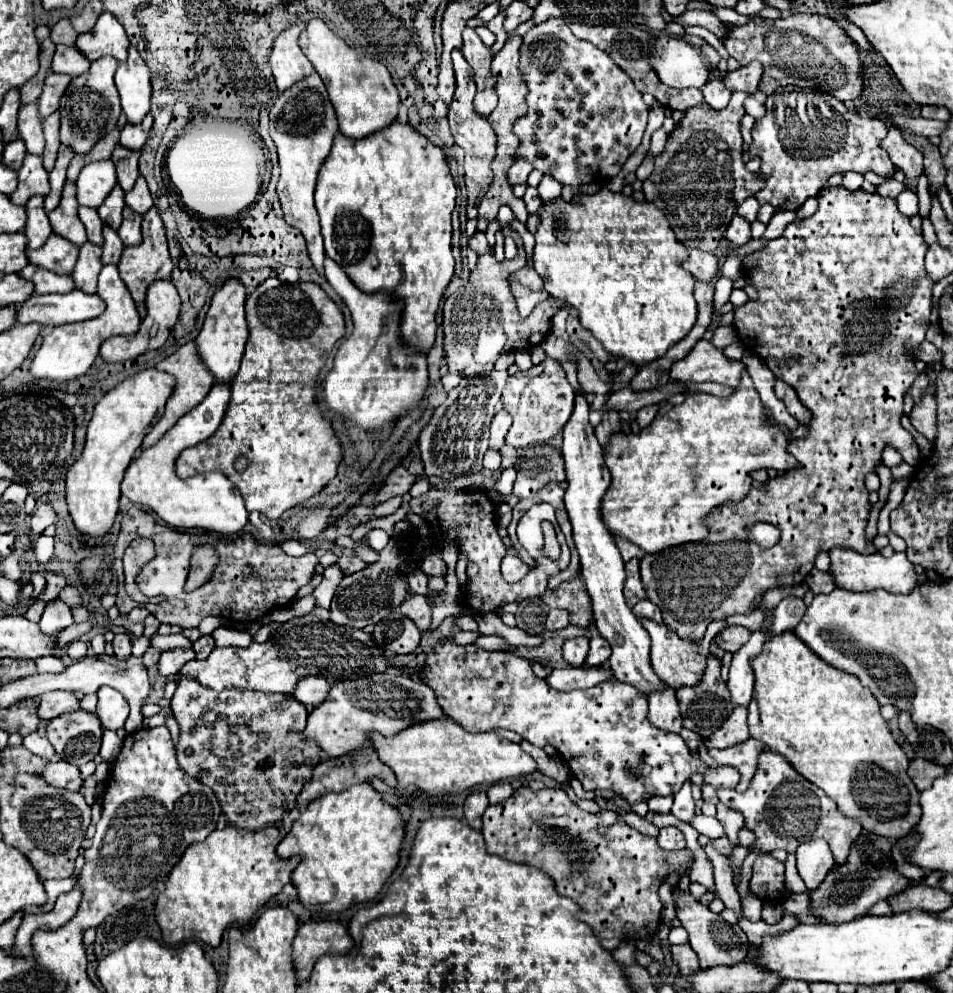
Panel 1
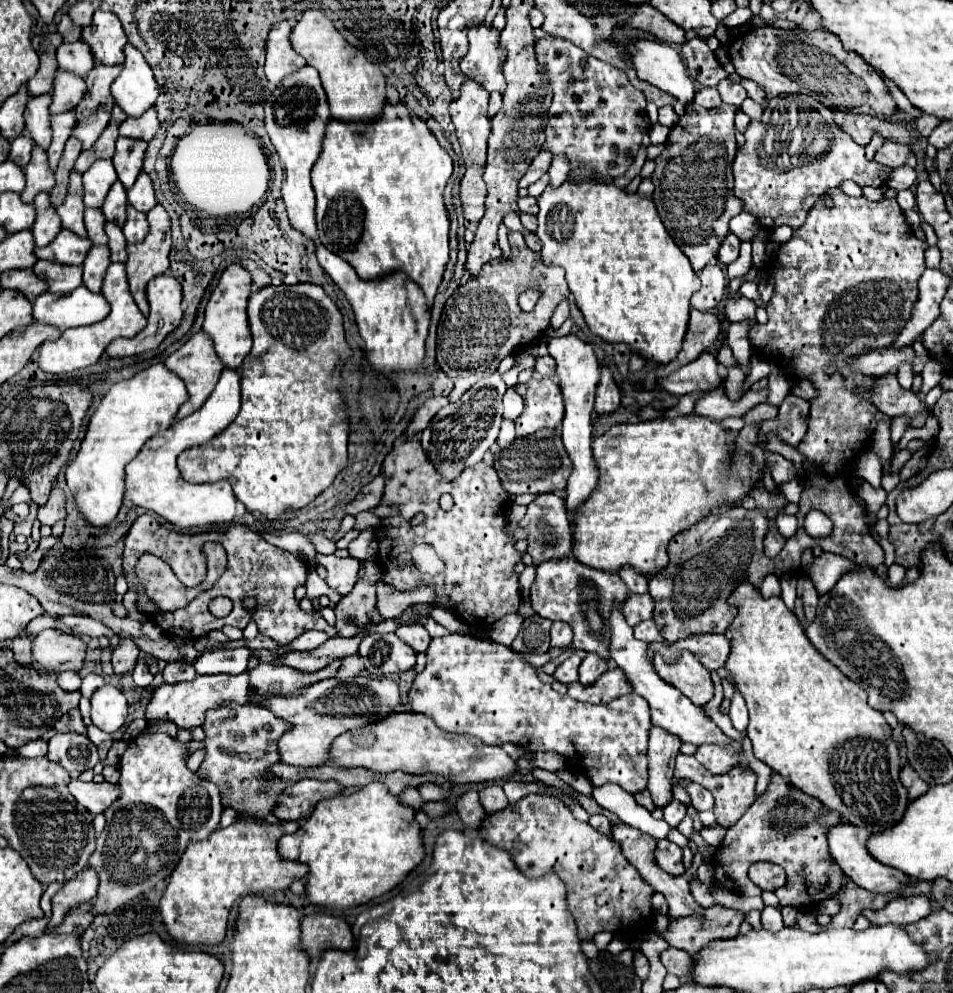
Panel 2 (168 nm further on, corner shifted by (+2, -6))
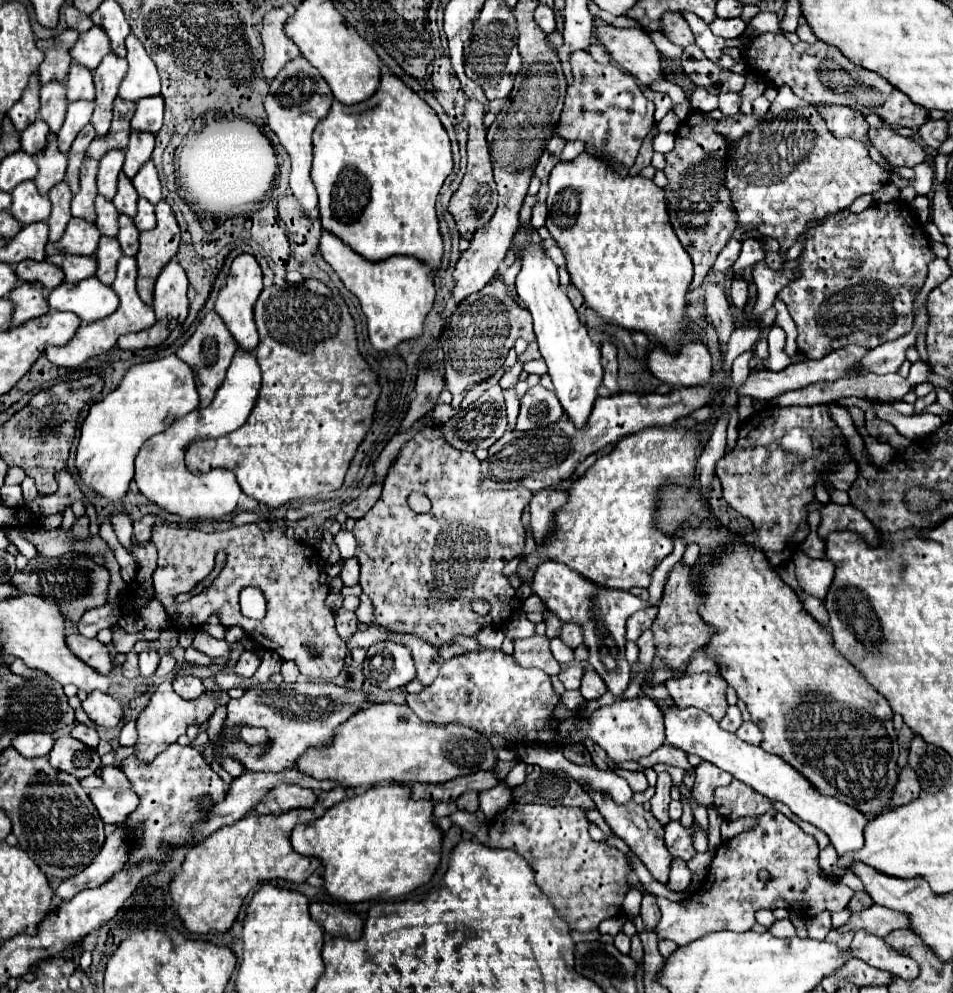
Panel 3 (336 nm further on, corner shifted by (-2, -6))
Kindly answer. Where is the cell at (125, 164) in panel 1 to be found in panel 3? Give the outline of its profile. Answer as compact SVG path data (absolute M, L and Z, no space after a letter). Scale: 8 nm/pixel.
M132 131L130 143L126 147L126 161L124 161L124 173L128 179L132 179L138 169L150 159L154 149L154 135L144 131Z

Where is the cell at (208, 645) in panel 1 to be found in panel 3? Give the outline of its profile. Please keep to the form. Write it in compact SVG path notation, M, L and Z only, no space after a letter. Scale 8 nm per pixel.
M244 651L234 667L234 673L240 677L252 677L256 673L258 665L260 665L260 655L256 655L252 651Z

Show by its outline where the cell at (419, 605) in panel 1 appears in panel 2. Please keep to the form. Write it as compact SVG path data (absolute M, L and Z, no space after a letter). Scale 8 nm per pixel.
M412 623L412 625L402 625L396 635L408 643L416 653L420 651L426 651L428 645L430 645L430 635L426 631L426 627L422 623Z

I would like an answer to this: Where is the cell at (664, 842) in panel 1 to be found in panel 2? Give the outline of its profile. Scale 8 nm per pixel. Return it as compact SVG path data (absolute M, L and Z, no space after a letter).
M660 839L656 843L656 863L660 869L664 869L670 875L682 875L684 865L682 865L682 847L668 839Z

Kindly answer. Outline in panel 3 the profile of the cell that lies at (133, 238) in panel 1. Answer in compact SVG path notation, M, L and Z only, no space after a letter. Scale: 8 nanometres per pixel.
M144 197L138 199L138 213L136 213L136 217L134 217L134 223L136 223L138 231L148 231L148 229L156 227L154 205L148 203Z

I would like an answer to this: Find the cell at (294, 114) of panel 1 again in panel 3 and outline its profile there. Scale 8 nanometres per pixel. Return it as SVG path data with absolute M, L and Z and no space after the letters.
M298 55L296 59L288 61L288 65L284 65L284 69L270 83L268 95L264 99L264 107L268 113L268 127L278 135L280 143L284 145L284 149L292 159L290 187L310 217L316 217L318 213L318 195L310 179L312 133L314 127L322 121L322 117L328 113L332 99L334 95L328 83L324 81L324 77L302 55Z

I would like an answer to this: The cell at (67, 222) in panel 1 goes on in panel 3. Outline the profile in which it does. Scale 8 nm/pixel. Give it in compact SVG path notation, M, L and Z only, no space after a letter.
M86 157L80 169L80 193L72 199L72 215L84 217L88 221L96 221L94 211L94 199L98 195L96 191L96 173L98 173L98 161Z

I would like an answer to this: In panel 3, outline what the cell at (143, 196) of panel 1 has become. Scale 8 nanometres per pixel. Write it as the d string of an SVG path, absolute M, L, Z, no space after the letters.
M150 159L148 163L142 165L142 169L136 173L136 177L132 179L136 191L140 197L146 197L152 205L156 205L162 199L162 187L160 187L160 179L156 173L156 165Z

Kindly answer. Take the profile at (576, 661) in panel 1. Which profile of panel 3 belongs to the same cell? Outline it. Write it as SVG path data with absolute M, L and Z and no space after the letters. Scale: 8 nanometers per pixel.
M564 667L560 673L558 673L558 679L562 681L562 685L566 689L580 689L580 679L584 675L584 669L582 667Z

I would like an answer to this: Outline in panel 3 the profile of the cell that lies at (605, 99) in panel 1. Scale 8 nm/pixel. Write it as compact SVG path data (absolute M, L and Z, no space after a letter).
M576 51L570 57L574 85L568 87L564 111L560 117L560 135L566 141L580 139L598 151L604 151L608 159L614 159L626 167L632 167L642 145L642 139L654 127L654 105L648 101L636 79L618 69L616 65L600 65L588 51Z

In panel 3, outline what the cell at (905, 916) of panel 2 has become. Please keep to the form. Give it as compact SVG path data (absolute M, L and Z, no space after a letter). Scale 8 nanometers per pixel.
M872 905L860 913L852 913L850 919L842 927L838 927L838 931L840 933L856 933L862 929L870 935L886 937L890 931L904 929L906 925L908 925L906 915L892 911L892 909L886 909L882 905Z

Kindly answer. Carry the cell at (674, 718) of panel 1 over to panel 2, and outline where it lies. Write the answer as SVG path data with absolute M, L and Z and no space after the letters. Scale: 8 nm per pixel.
M652 725L648 745L648 791L658 807L666 807L668 801L672 801L672 789L668 789L668 781L674 773L674 759L678 755L680 743L680 737Z

